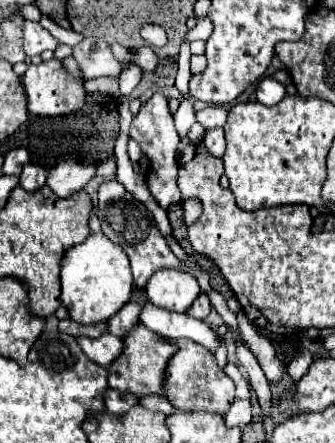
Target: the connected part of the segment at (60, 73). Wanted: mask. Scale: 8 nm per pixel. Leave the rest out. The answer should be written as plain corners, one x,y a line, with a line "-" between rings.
58,58
30,64
26,74
22,76
22,86
28,96
28,112
34,116
66,116
80,110
86,97
83,83
83,80
74,80
70,74
66,74

